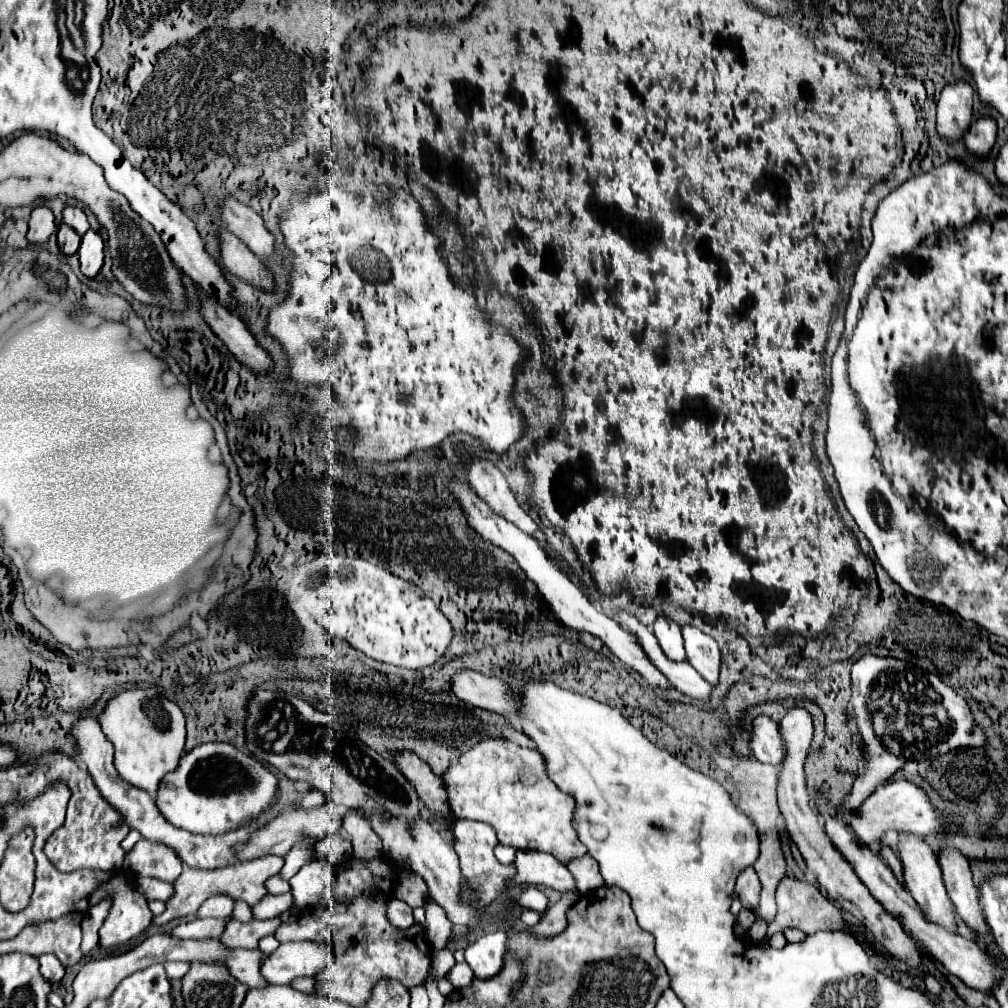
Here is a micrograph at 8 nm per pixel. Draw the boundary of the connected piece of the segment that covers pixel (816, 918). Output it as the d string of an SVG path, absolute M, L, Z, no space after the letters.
M785 877L785 879L781 879L781 883L777 887L777 915L769 923L767 937L773 935L773 933L777 933L777 931L783 931L785 927L797 927L797 929L805 931L807 935L811 935L815 931L845 929L845 921L839 915L839 911L821 895L821 891L815 885Z

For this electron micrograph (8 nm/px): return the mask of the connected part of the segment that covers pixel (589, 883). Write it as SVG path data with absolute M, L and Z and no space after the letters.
M583 855L579 859L571 859L569 863L565 863L567 869L571 871L571 875L575 877L575 883L577 883L577 889L581 893L587 893L589 889L597 889L603 885L601 881L601 873L599 873L599 867L597 867L597 861L589 855Z

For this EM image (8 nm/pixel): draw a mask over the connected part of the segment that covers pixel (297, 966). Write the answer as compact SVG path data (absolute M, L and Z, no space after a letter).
M285 943L261 961L261 975L267 983L287 985L291 979L305 975L313 977L333 961L331 947L319 943Z

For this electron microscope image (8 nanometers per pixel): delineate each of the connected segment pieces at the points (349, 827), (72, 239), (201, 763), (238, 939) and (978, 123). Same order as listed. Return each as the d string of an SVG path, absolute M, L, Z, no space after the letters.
M349 809L343 817L343 831L351 837L355 859L373 859L381 855L381 839L371 827L371 819L361 809Z
M61 223L61 225L59 225L59 231L57 231L57 241L59 241L61 251L67 253L67 255L71 255L71 253L77 253L81 237L79 237L77 231L73 231L69 225Z
M203 743L179 759L179 767L161 781L155 807L171 825L203 835L219 835L247 825L277 793L277 779L259 761L229 743Z
M231 919L227 923L225 935L221 935L219 939L227 945L227 947L243 947L243 949L257 949L259 939L275 933L275 929L281 925L281 919L251 919L247 923L239 921L239 919Z
M975 117L965 133L965 145L975 155L987 155L997 137L997 123L993 117Z

